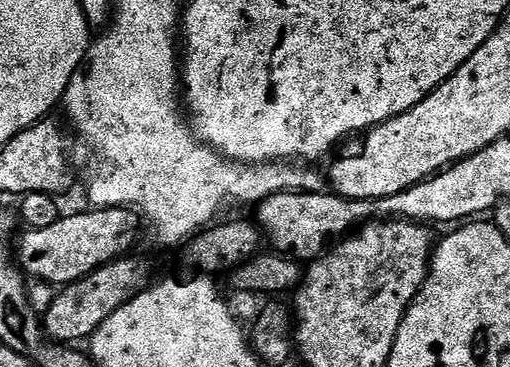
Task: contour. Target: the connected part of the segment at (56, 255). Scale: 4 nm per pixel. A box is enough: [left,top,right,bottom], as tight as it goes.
[16,206,140,284]

